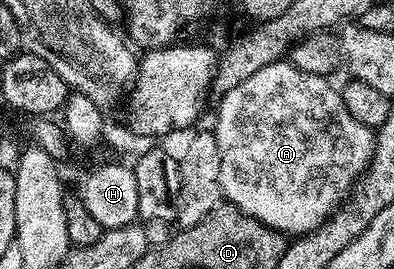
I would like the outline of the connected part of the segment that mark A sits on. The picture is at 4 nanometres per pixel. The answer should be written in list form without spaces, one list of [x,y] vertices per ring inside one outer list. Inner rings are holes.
[[[280,59],[269,66],[261,66],[257,74],[249,74],[241,86],[233,86],[229,94],[225,94],[217,102],[219,113],[215,116],[215,128],[213,135],[217,142],[217,150],[221,154],[221,170],[219,171],[219,185],[223,191],[223,200],[232,204],[233,207],[241,209],[245,214],[249,214],[257,222],[261,222],[266,228],[271,228],[274,232],[282,232],[288,238],[298,238],[306,236],[309,232],[315,232],[331,216],[331,213],[351,195],[351,190],[355,186],[355,181],[363,175],[363,171],[371,164],[371,159],[375,153],[376,133],[370,128],[366,128],[349,110],[345,110],[345,102],[338,87],[334,88],[330,84],[327,76],[309,74],[305,70],[297,70],[286,59]]]

